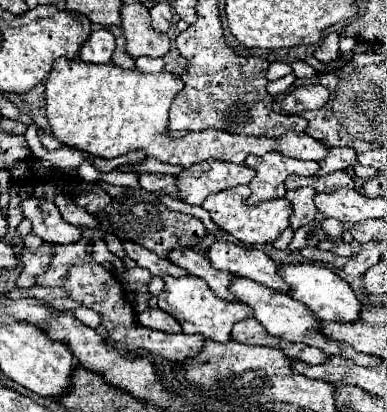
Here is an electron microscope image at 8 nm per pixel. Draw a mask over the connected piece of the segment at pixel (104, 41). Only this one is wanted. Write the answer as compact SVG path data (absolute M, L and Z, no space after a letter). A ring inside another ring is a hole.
M101 28L101 30L91 32L89 40L83 44L79 52L79 58L91 64L107 64L111 62L113 52L115 52L115 38L109 30Z

